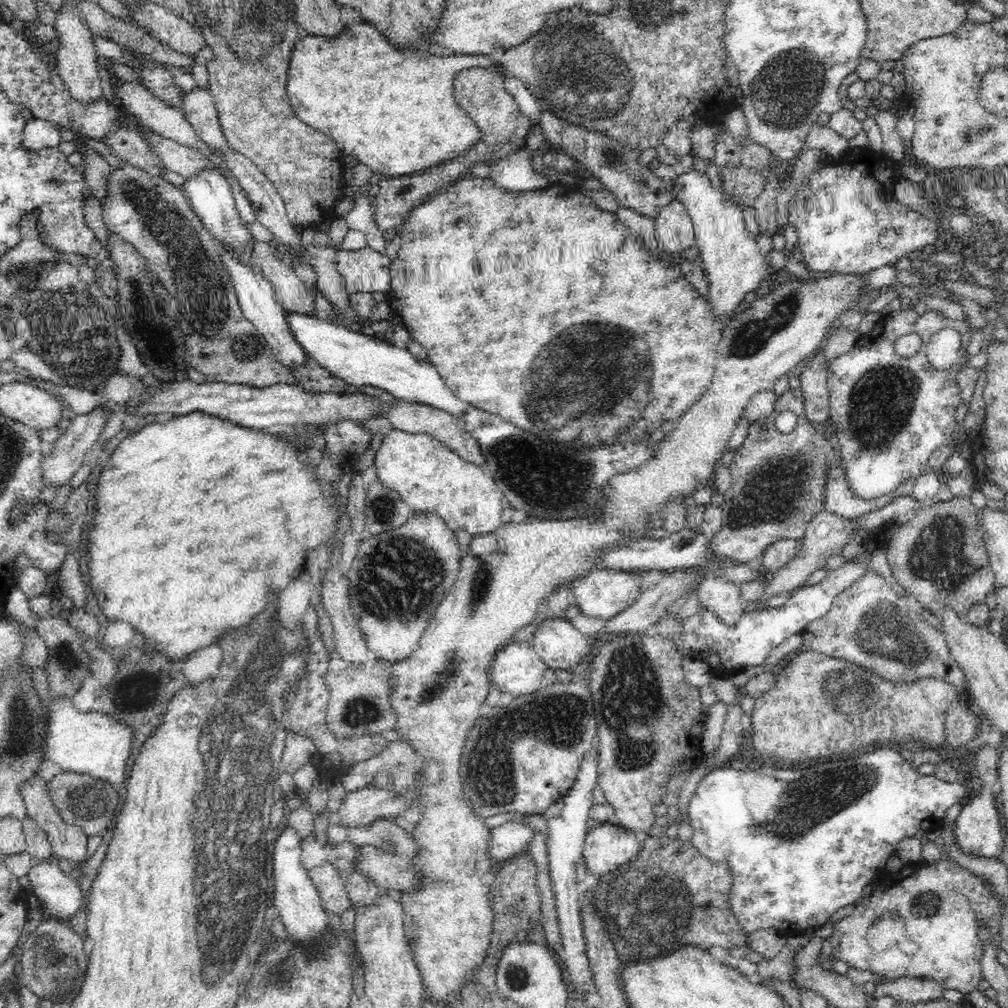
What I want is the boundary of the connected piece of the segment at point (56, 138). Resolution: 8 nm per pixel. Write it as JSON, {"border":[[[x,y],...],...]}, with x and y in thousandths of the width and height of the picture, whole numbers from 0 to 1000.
{"border":[[[36,116],[26,119],[24,131],[22,131],[22,144],[26,148],[37,150],[40,148],[54,148],[63,141],[58,130],[58,125],[49,119]]]}

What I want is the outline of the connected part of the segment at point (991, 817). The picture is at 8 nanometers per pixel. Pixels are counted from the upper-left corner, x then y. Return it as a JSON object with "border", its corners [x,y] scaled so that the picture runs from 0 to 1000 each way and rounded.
{"border":[[[975,782],[973,787],[969,789],[959,791],[959,794],[953,799],[952,807],[946,818],[947,830],[950,839],[953,839],[953,844],[975,853],[977,851],[988,851],[996,841],[994,818],[986,793],[984,784],[978,782]]]}

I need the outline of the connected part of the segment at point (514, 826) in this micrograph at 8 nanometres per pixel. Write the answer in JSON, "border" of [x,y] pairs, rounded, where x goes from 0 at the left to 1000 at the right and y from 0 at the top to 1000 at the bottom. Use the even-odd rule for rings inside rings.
{"border":[[[504,813],[495,820],[490,820],[486,825],[486,839],[484,850],[492,858],[525,843],[526,835],[530,831],[530,823],[522,816]]]}

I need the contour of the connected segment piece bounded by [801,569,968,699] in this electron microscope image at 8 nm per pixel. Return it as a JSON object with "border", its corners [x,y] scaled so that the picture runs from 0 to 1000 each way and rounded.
{"border":[[[863,564],[848,578],[827,594],[819,611],[800,620],[797,627],[796,646],[813,647],[815,650],[852,659],[870,671],[887,678],[905,678],[912,674],[927,672],[944,679],[950,685],[950,692],[958,692],[959,676],[956,667],[942,650],[936,628],[928,628],[913,611],[913,606],[883,583],[877,569]]]}

